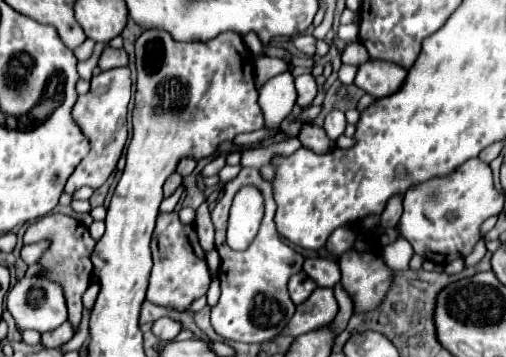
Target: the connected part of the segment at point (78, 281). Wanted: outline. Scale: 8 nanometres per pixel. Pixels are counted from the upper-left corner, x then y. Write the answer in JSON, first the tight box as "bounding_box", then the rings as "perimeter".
{"bounding_box":[23,213,95,331],"perimeter":[[[49,213],[49,215],[37,219],[33,225],[27,227],[27,231],[23,235],[23,243],[25,245],[39,243],[39,241],[45,241],[45,239],[49,241],[49,247],[39,257],[39,265],[43,267],[39,271],[39,275],[49,277],[49,281],[61,285],[61,289],[65,293],[67,309],[69,309],[69,323],[73,325],[73,331],[77,331],[77,327],[81,323],[81,311],[83,311],[81,295],[87,291],[87,287],[91,283],[91,275],[93,275],[91,253],[93,253],[95,241],[89,235],[85,225],[77,223],[77,219],[73,219],[69,215],[61,215],[61,213]]]}

